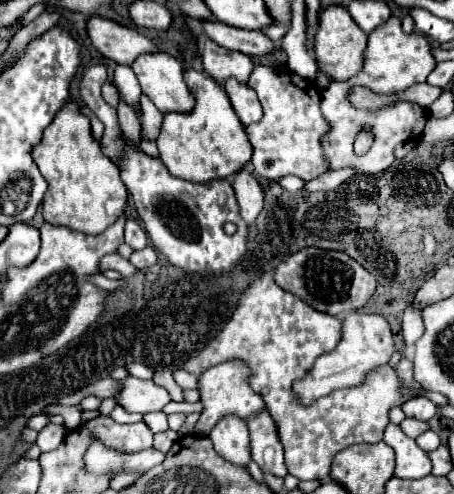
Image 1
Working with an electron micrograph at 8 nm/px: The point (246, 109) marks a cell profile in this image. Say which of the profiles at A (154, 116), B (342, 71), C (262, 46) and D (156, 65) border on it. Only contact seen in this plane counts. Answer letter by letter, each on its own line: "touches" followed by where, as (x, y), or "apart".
A: apart
B: apart
C: apart
D: apart

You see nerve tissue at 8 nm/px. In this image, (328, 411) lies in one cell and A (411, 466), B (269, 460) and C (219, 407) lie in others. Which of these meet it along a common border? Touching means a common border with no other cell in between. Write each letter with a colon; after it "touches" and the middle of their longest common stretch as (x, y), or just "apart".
A: touches (384, 430)
B: touches (278, 439)
C: touches (247, 378)

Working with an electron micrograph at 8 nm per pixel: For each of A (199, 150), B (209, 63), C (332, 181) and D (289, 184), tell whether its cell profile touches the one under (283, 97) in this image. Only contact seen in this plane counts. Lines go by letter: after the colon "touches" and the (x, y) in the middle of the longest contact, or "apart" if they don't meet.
A: touches (250, 144)
B: touches (249, 74)
C: touches (317, 176)
D: touches (292, 175)

